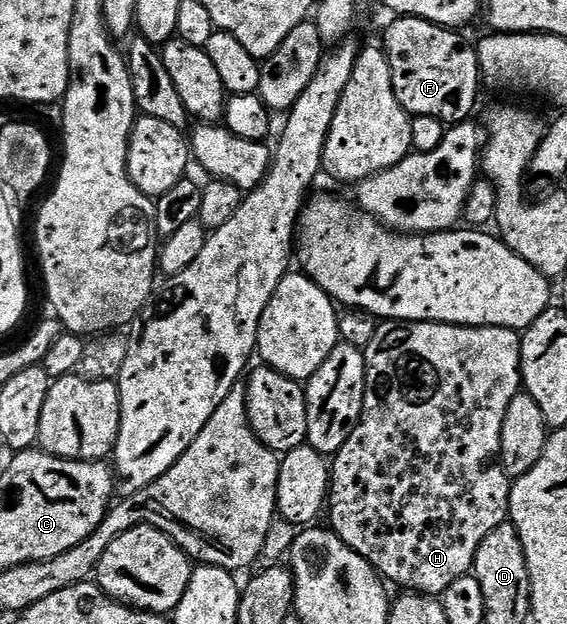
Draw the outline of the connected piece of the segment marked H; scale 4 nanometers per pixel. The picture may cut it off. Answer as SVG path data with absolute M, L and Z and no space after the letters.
M385 321L378 326L375 337L371 337L371 341L363 350L365 353L365 396L363 397L361 420L357 422L357 428L353 430L351 437L347 437L347 441L331 459L331 482L327 500L328 526L348 547L355 549L355 553L362 555L377 570L377 574L388 580L390 584L398 583L401 589L408 589L410 592L422 595L440 597L445 594L445 590L450 585L454 584L455 581L459 581L459 577L472 572L473 562L477 557L479 545L483 545L483 537L487 537L487 533L491 533L491 529L495 529L509 518L511 480L508 473L501 468L501 434L503 433L503 417L507 417L507 405L511 405L511 401L523 387L521 382L521 335L516 331L503 329L502 327L454 327L452 323L399 323L396 321Z

